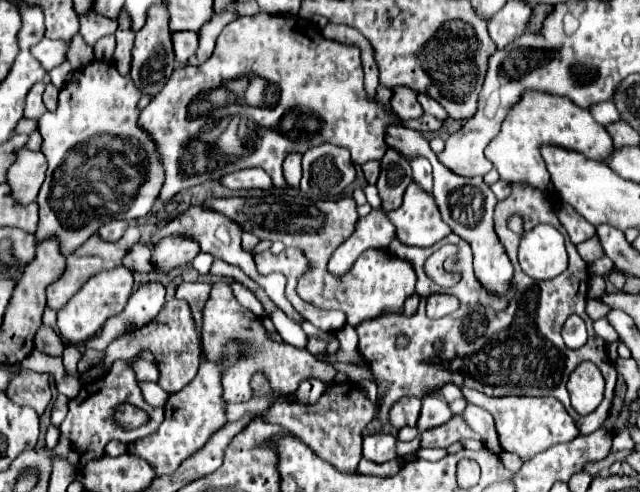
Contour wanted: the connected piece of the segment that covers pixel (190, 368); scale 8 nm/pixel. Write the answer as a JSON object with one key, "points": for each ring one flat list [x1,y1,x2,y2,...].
{"points":[[185,300,167,302,153,322,141,326,133,334,115,338,105,348,105,358,99,364,93,364,87,372,83,372,79,376,79,380,81,380,81,384,85,384,85,382,91,382,95,378,101,378,101,376,107,374,107,370,113,366,113,362,129,360,144,350,153,352,153,356,155,356,155,364,157,364,159,370,158,384,163,390,179,392,183,386,187,386,195,378,195,374,197,374,197,370,203,362,203,354,201,354,201,340,199,340,199,334,197,334,195,318,193,318,191,308]]}

